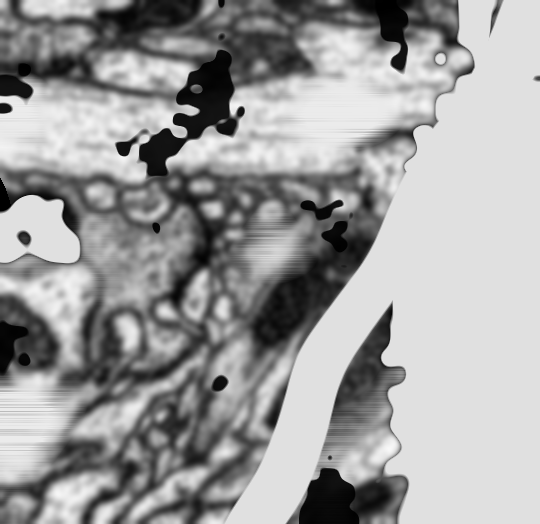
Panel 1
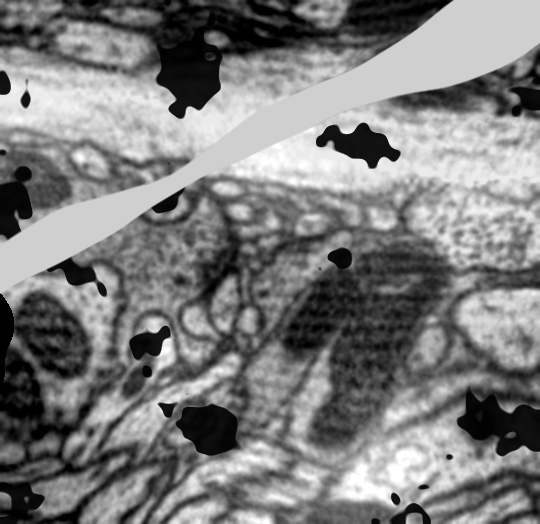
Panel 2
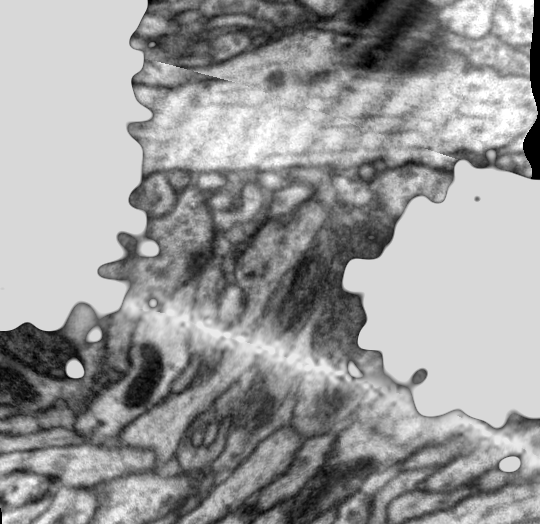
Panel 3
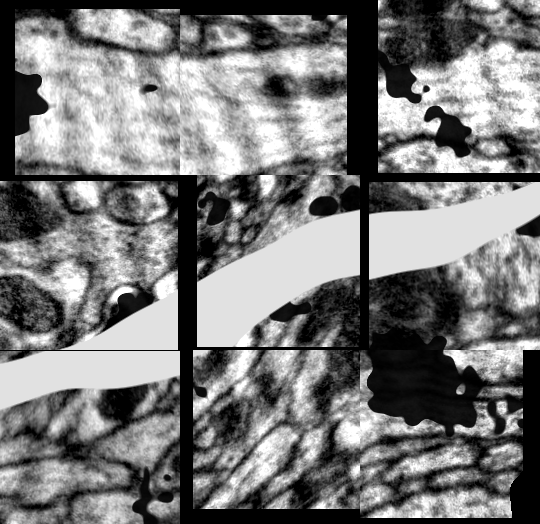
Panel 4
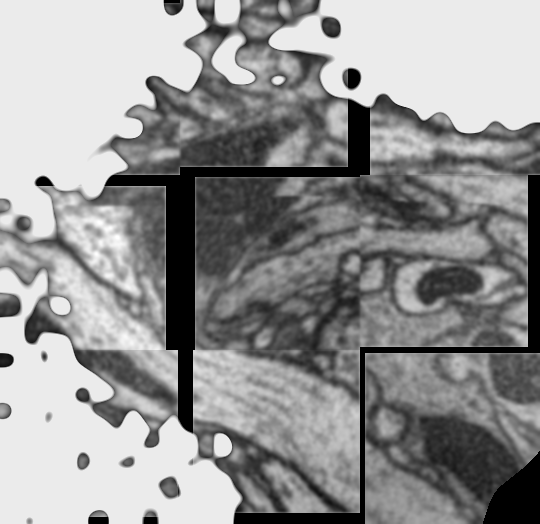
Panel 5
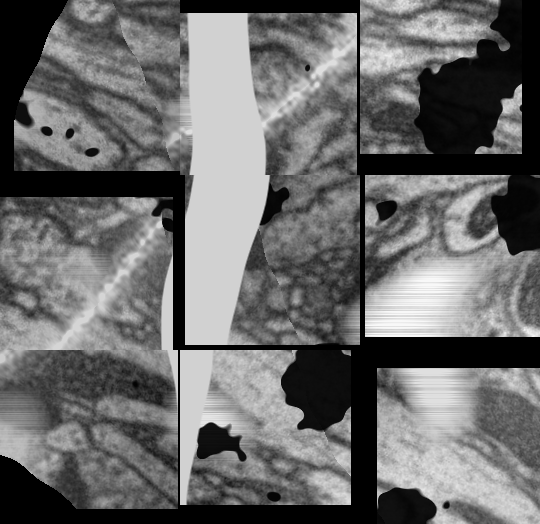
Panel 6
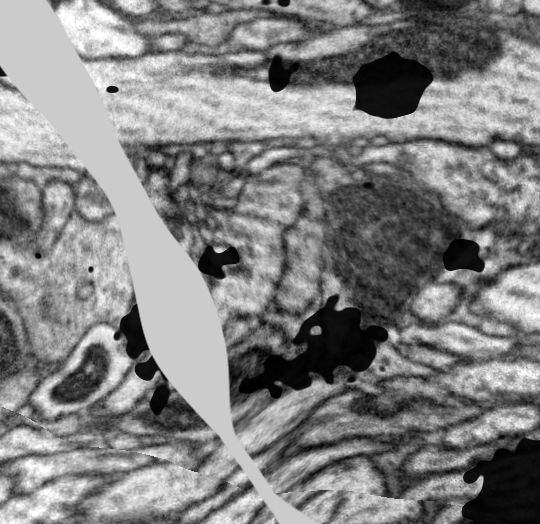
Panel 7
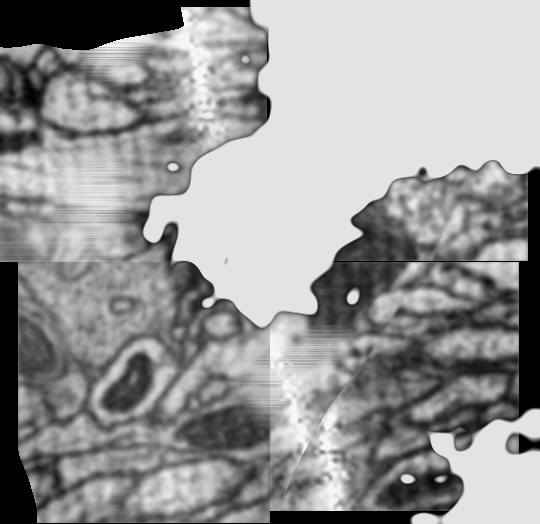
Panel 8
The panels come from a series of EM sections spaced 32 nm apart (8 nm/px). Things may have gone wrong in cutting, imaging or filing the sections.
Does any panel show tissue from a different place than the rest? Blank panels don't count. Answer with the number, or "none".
none

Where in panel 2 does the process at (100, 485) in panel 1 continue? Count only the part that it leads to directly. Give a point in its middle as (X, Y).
(99, 520)

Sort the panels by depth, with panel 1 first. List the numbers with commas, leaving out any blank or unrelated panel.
1, 2, 3, 4, 5, 6, 7, 8

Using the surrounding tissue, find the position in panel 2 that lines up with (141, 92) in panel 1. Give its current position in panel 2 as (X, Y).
(104, 64)

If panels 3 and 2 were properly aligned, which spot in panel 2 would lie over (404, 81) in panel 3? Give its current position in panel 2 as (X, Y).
(438, 122)

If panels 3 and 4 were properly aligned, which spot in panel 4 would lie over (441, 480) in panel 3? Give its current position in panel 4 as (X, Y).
(391, 475)

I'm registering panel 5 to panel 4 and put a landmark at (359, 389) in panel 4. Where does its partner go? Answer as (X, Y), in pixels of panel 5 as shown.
(263, 112)

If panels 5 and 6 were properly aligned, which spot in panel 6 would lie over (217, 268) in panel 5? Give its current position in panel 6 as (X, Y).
(257, 265)

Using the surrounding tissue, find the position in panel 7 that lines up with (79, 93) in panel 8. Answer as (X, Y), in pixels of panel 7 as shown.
(86, 18)

